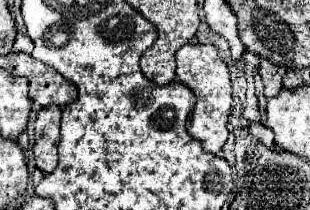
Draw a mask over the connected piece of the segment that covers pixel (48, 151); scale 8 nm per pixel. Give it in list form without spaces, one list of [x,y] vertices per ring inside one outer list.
[[[52,104],[38,112],[36,116],[36,142],[34,142],[34,160],[36,166],[50,174],[58,164],[58,142],[60,142],[60,106]]]

